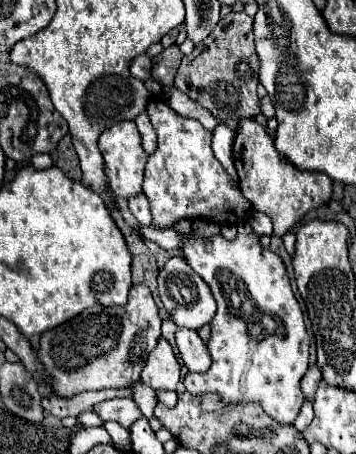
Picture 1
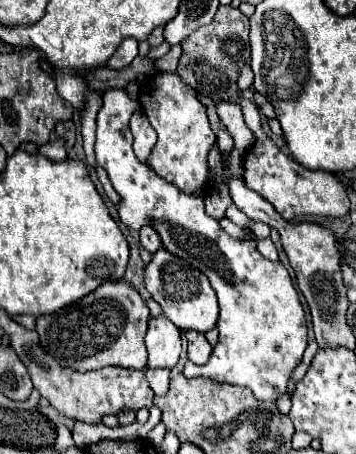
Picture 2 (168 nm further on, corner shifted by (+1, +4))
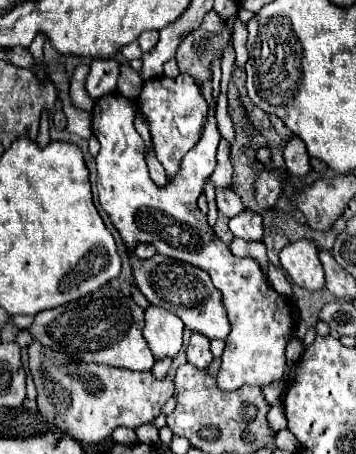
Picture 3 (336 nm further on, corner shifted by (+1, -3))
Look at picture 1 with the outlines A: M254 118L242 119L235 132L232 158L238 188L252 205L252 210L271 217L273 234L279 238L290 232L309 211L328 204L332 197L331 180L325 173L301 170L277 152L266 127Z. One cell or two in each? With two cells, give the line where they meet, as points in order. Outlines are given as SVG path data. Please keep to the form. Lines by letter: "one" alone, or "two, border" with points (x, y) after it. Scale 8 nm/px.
A: one

